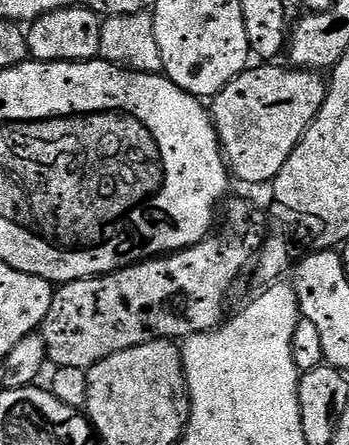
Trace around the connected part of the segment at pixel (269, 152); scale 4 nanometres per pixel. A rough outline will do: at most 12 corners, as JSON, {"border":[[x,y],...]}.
{"border":[[275,63],[209,105],[228,170],[274,182],[328,82]]}

